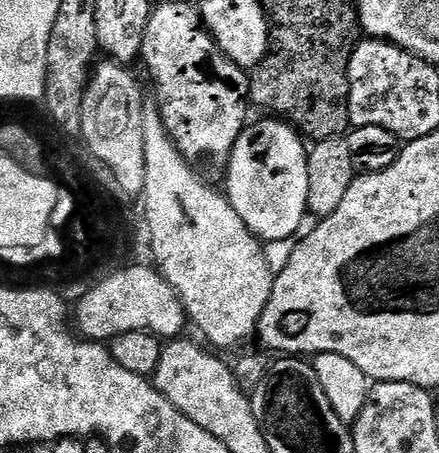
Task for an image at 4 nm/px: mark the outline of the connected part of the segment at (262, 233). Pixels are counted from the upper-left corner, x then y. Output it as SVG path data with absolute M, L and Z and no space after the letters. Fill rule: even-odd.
M264 116L261 122L256 122L253 126L252 123L245 125L244 131L234 144L228 161L226 197L238 212L238 216L242 216L245 224L252 229L253 234L264 242L286 240L286 236L290 236L298 228L302 216L308 213L308 201L306 200L308 152L309 147L300 131L275 116Z

